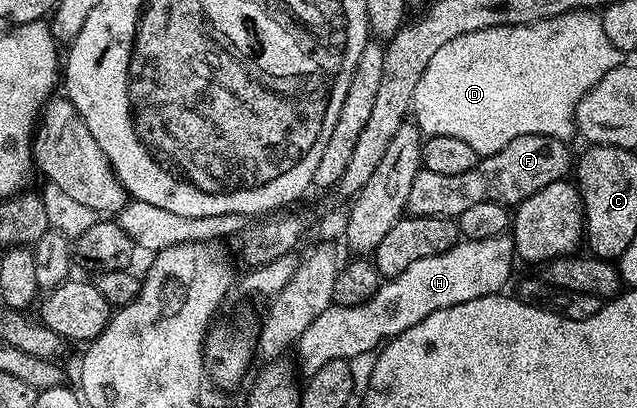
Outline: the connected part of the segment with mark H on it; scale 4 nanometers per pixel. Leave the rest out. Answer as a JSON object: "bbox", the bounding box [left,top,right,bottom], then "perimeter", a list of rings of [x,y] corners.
{"bbox":[295,234,517,377],"perimeter":[[[504,234],[493,238],[481,238],[480,240],[460,239],[448,252],[442,252],[429,258],[421,258],[409,266],[401,274],[390,277],[384,281],[371,299],[367,299],[361,306],[341,307],[330,305],[302,332],[295,343],[297,358],[304,377],[309,377],[317,372],[325,362],[340,359],[350,359],[355,355],[361,355],[367,351],[374,351],[381,343],[395,336],[400,336],[409,326],[417,326],[429,314],[437,310],[445,310],[457,306],[461,302],[473,302],[473,298],[485,298],[502,293],[511,276],[511,267],[517,264],[515,255],[515,241],[510,235]]]}

